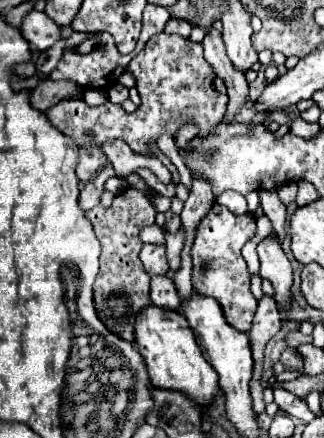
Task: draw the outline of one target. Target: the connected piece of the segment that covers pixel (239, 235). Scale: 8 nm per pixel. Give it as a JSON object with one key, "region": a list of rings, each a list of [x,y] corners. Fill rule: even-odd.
{"region":[[[216,206],[222,212],[210,212],[208,222],[200,222],[196,238],[190,250],[192,256],[192,284],[194,290],[206,296],[212,296],[220,302],[228,322],[242,332],[248,332],[256,312],[256,298],[250,292],[250,272],[246,260],[242,258],[242,246],[256,236],[256,218],[254,216],[236,216],[224,206]]]}

